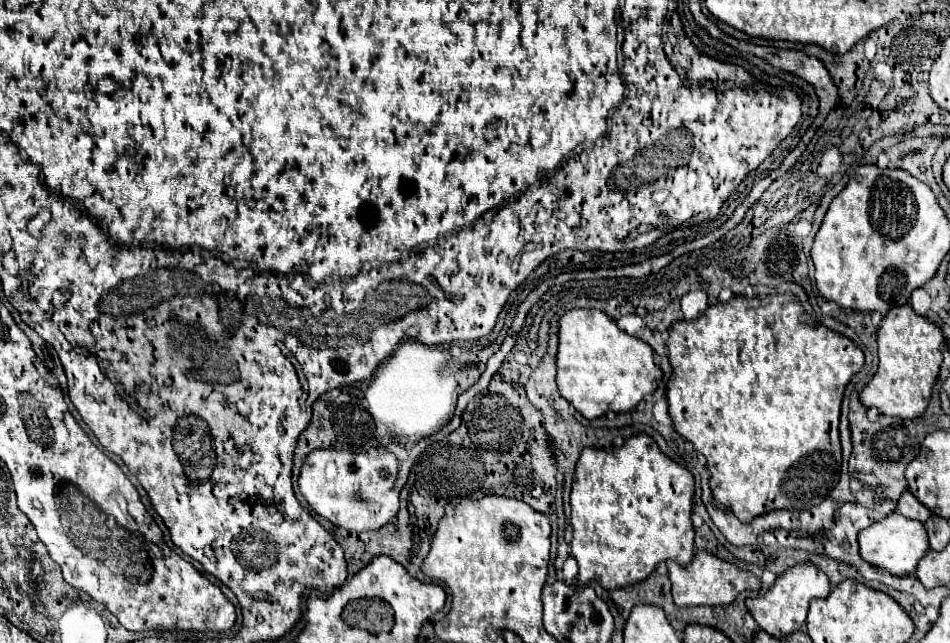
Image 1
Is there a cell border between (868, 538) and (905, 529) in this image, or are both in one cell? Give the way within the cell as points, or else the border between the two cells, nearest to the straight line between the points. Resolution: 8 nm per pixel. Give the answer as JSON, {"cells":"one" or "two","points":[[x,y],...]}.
{"cells":"one","points":[[887,538]]}

